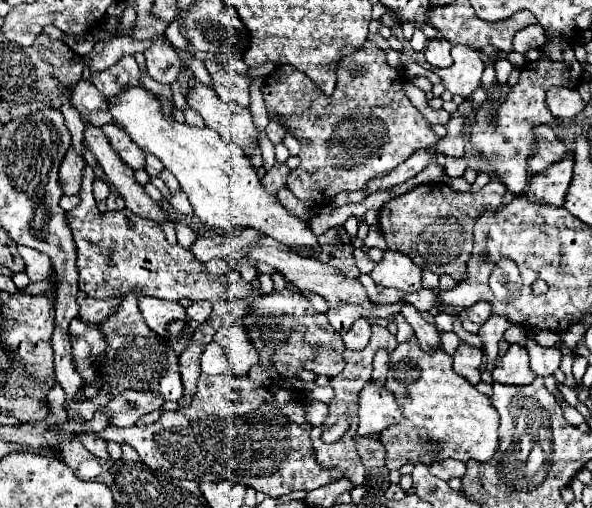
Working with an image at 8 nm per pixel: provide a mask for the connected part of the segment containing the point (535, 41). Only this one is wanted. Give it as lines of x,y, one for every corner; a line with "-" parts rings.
538,23
529,25
514,36
514,51
525,54
531,47
541,47
543,39
545,39
545,29

